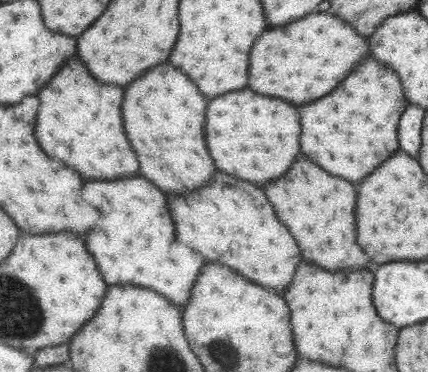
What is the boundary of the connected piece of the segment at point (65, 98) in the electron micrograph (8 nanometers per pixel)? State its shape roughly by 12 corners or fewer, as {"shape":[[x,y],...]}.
{"shape":[[79,56],[45,86],[37,138],[87,180],[137,176],[123,88]]}

